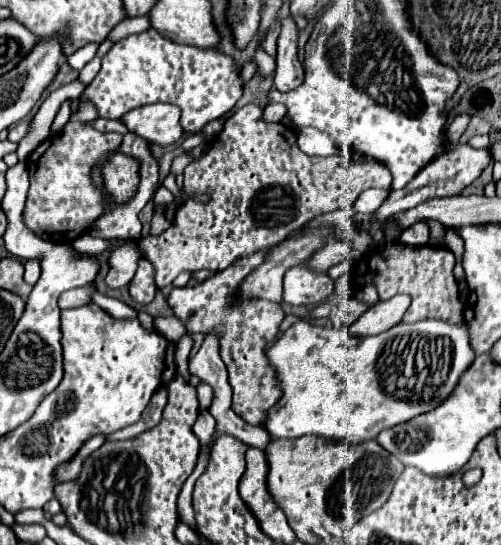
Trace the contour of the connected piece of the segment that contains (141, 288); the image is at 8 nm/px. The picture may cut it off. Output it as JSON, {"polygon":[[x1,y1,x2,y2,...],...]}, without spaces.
{"polygon":[[141,258,139,260,139,268,129,284,129,294,135,302,139,304,149,304,155,294,157,294,157,284,153,282,153,264,149,264,149,260]]}

